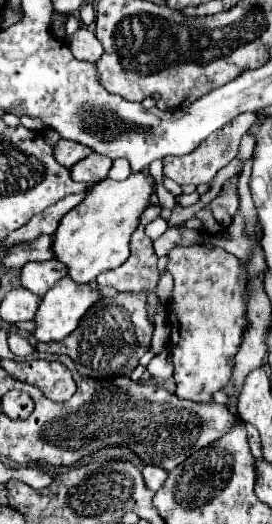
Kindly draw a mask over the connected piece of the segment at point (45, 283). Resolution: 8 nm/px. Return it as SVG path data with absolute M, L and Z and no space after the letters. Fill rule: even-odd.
M31 261L25 263L21 269L21 287L25 287L27 291L35 293L35 295L43 295L53 283L57 283L59 279L65 277L65 265L61 265L59 261Z

